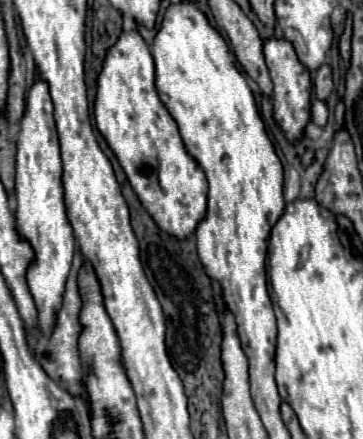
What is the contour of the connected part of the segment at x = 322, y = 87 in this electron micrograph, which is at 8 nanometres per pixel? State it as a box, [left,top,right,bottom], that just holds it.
[315,64,333,100]

